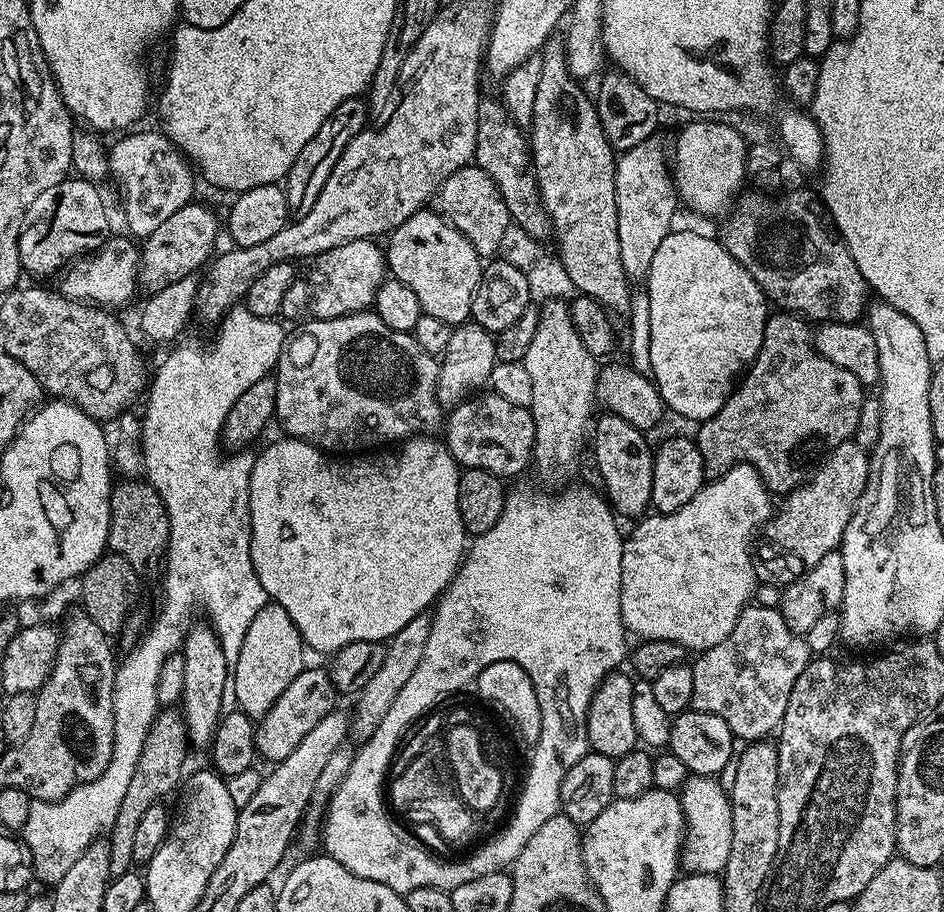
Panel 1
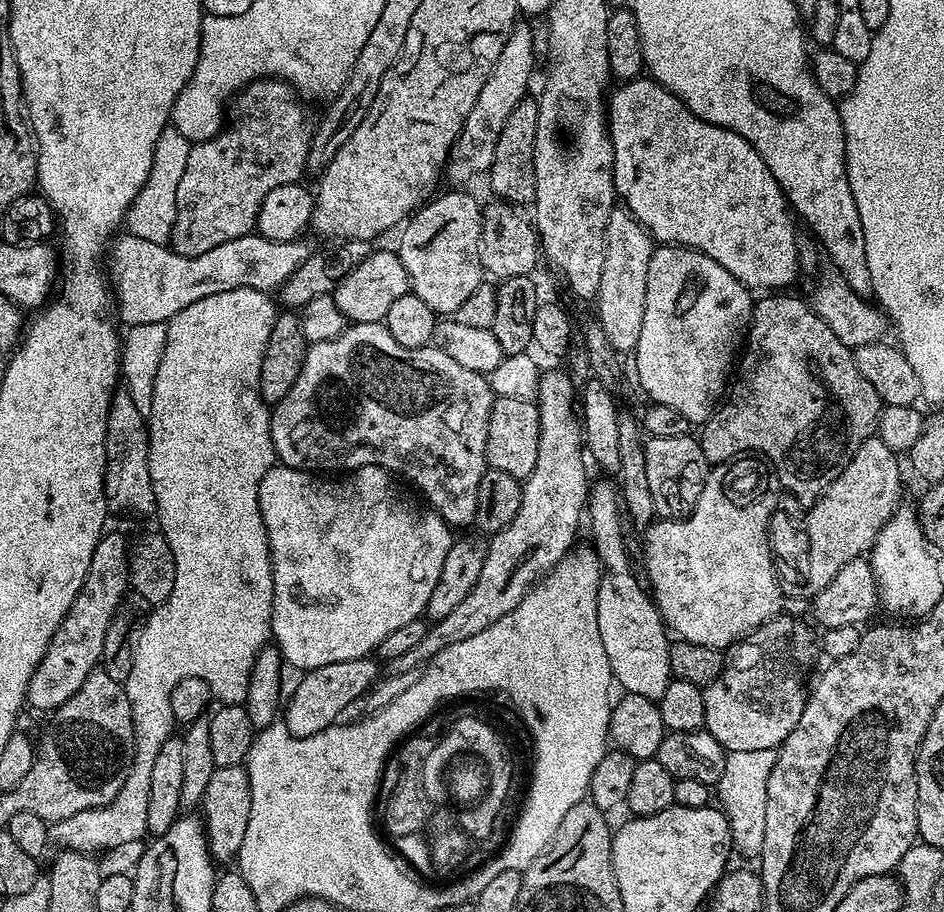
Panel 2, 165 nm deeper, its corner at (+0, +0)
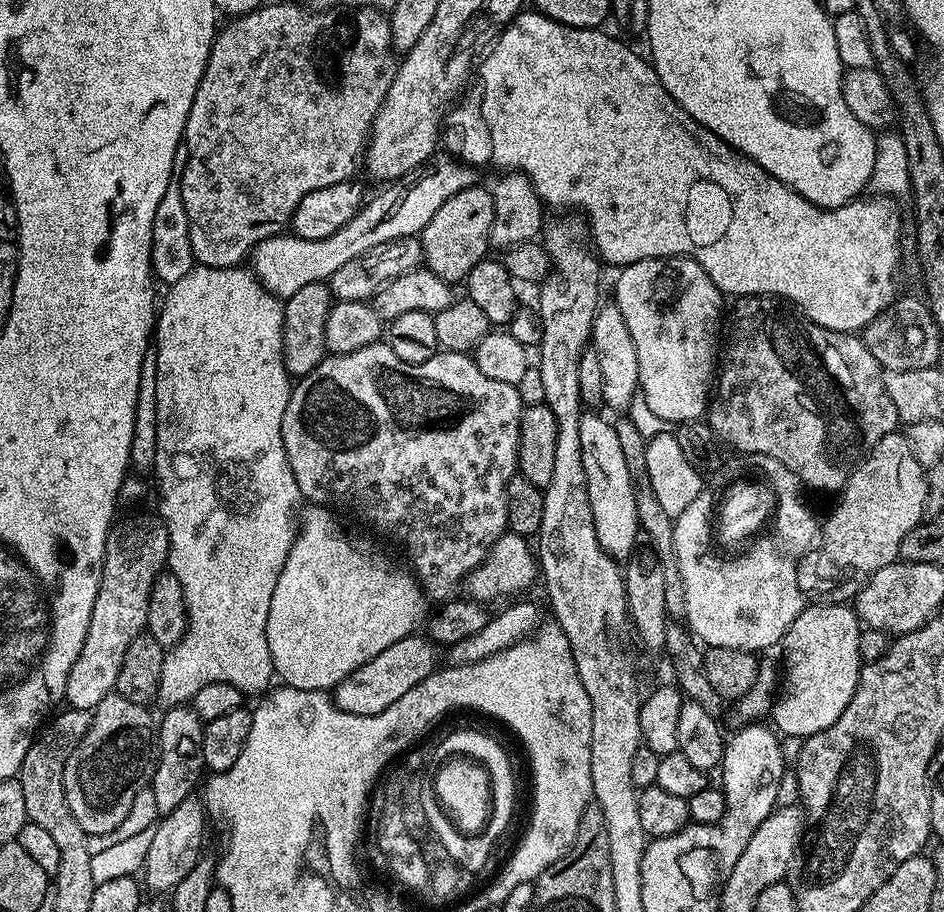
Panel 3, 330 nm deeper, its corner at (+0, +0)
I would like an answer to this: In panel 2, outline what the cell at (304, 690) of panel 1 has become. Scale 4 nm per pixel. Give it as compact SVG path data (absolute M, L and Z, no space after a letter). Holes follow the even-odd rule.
M367 656L354 658L350 662L330 662L330 666L307 669L301 675L304 677L297 682L292 697L290 695L287 697L286 707L282 712L282 722L290 730L292 736L313 736L322 730L331 728L343 717L340 715L356 699L359 701L367 696L381 672L381 665Z

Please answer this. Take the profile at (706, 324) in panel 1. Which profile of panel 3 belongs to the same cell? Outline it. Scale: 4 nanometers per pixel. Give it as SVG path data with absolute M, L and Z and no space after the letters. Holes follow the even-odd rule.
M659 256L649 260L639 260L633 264L625 264L619 269L620 277L616 280L616 296L614 302L618 310L622 310L622 318L626 318L626 327L630 330L630 338L634 338L634 350L638 350L638 378L640 379L639 395L644 396L644 404L660 420L669 420L672 426L677 426L684 421L699 420L707 413L710 407L710 393L714 388L714 373L718 368L718 348L716 352L716 327L721 327L720 300L722 293L714 286L714 282L698 266L698 262L689 260L686 256Z

